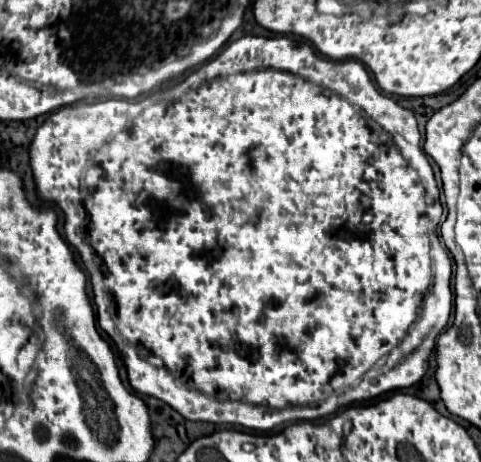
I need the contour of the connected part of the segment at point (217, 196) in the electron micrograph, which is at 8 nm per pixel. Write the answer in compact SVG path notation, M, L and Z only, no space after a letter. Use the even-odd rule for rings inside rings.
M272 34L271 37L245 35L227 44L213 60L191 71L183 80L158 89L149 95L148 100L132 104L127 100L107 97L95 104L65 106L53 112L37 128L29 148L37 198L57 204L65 214L65 238L79 252L79 258L85 264L85 272L91 280L93 302L97 306L98 324L115 342L119 354L123 356L131 388L139 394L163 400L187 420L241 426L257 432L271 432L287 422L319 420L333 412L339 412L343 406L367 402L389 390L401 390L417 384L429 370L435 340L445 330L454 305L450 288L452 262L437 230L443 215L441 192L435 182L428 156L421 150L421 133L416 116L413 116L413 111L401 108L399 100L424 96L389 94L381 90L373 70L369 70L363 62L351 58L333 61L301 36L276 34L275 38L275 34ZM89 158L91 176L83 176L83 168ZM89 204L95 204L95 218L91 218L89 210L85 210ZM423 308L435 308L435 316L433 328L421 340L421 344L405 358L399 358L395 366L377 364L402 342L410 326L415 325L414 322L419 319Z

